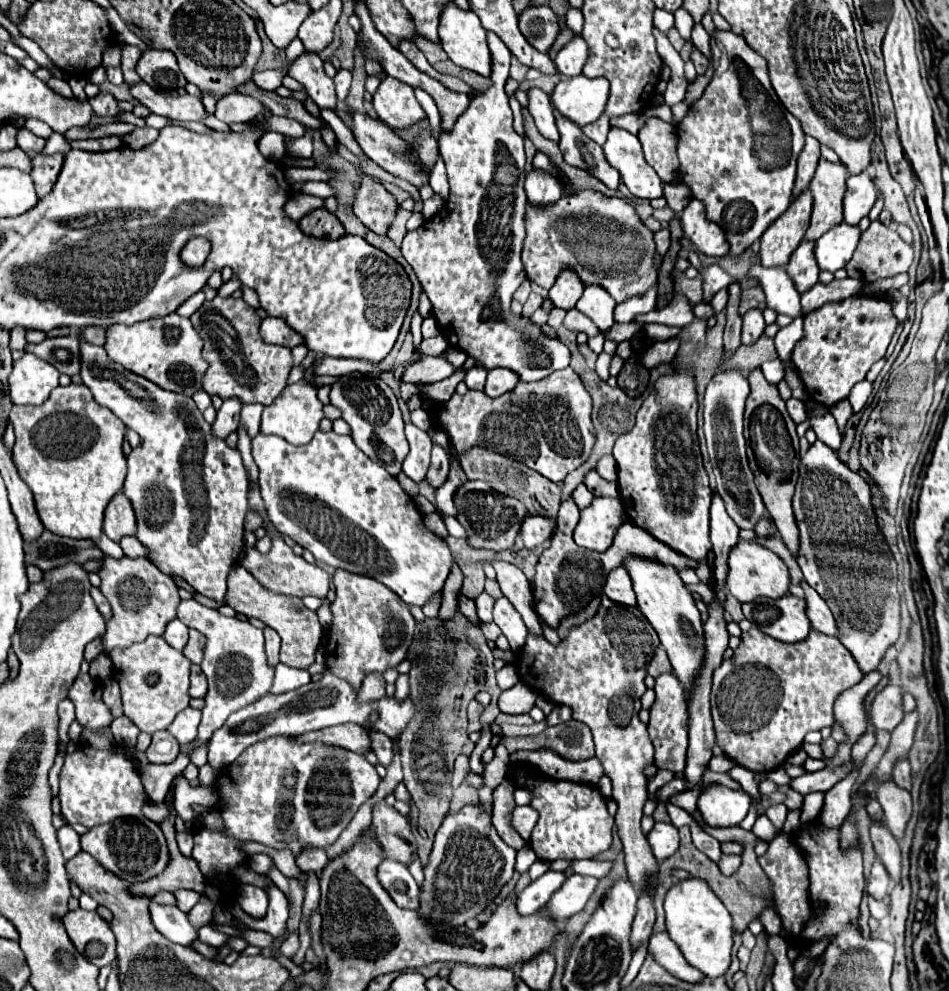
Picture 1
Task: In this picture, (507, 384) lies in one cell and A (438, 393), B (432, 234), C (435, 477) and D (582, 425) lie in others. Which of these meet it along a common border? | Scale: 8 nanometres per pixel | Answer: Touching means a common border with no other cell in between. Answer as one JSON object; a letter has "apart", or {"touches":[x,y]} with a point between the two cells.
{"A":"apart","B":{"touches":[507,368]},"C":"apart","D":{"touches":[501,394]}}

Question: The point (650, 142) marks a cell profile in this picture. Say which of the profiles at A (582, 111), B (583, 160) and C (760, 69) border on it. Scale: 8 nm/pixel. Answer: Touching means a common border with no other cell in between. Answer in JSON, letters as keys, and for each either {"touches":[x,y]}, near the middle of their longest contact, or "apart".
{"A":"apart","B":"apart","C":{"touches":[676,152]}}

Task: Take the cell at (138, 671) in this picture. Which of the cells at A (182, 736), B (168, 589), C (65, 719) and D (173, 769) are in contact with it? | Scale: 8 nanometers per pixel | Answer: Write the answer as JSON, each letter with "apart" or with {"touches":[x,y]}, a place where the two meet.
{"A":{"touches":[175,716]},"B":{"touches":[135,642]},"C":"apart","D":"apart"}

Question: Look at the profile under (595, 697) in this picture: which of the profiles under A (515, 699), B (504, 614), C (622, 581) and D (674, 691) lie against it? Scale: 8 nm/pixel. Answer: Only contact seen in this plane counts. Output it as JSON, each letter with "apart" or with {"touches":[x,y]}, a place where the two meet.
{"A":{"touches":[528,686]},"B":{"touches":[523,642]},"C":{"touches":[618,602]},"D":{"touches":[651,743]}}

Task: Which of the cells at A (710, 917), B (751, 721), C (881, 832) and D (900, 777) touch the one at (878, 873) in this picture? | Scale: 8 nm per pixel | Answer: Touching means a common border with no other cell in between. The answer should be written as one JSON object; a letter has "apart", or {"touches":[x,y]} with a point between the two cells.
{"A":"apart","B":"apart","C":{"touches":[885,868]},"D":"apart"}

